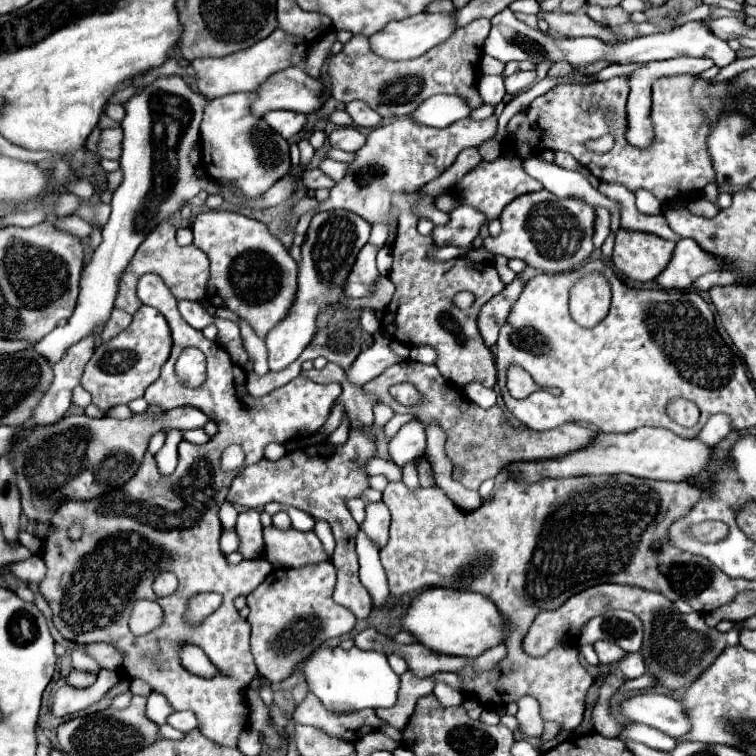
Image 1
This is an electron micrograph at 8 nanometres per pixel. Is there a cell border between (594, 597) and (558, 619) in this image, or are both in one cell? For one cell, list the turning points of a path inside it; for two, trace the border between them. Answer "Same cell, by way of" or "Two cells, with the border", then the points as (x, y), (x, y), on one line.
Same cell, by way of (580, 608)

